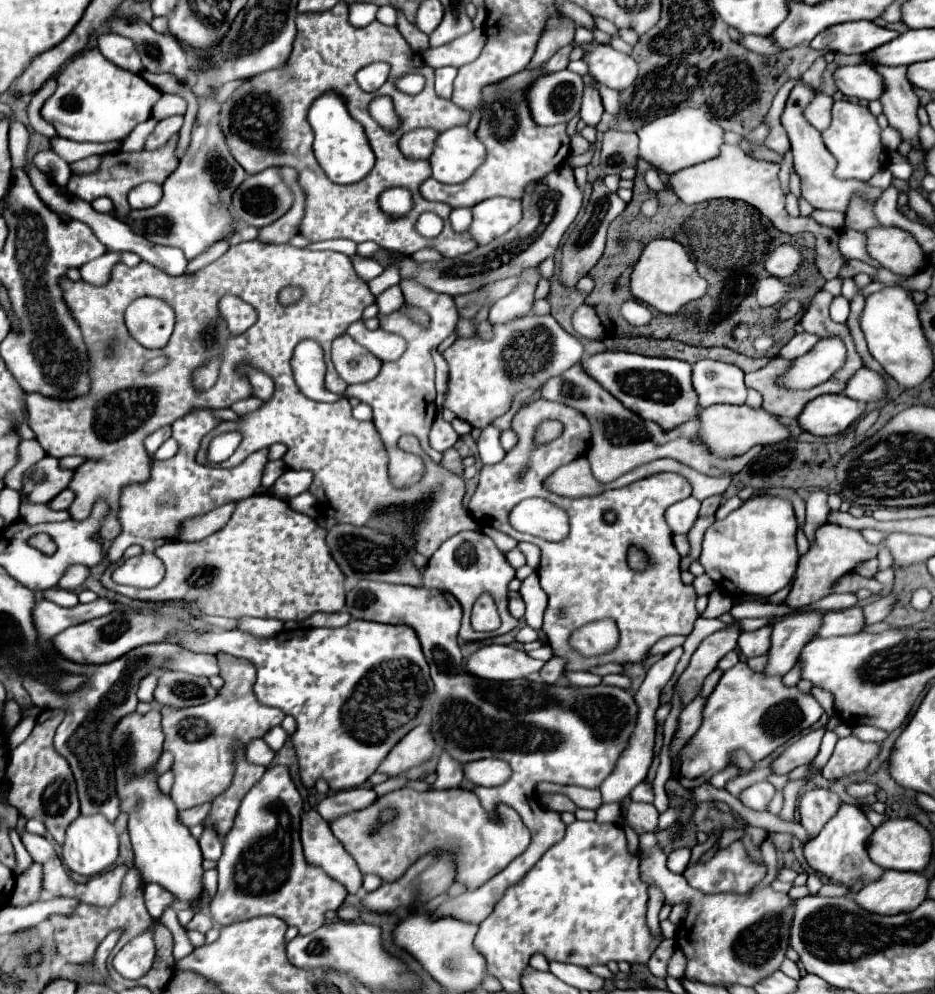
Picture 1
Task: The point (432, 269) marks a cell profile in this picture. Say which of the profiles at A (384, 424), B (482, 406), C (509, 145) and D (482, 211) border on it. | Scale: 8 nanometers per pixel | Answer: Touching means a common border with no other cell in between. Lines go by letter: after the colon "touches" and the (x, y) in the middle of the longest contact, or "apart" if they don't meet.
A: touches (427, 288)
B: touches (527, 268)
C: touches (541, 178)
D: touches (506, 231)

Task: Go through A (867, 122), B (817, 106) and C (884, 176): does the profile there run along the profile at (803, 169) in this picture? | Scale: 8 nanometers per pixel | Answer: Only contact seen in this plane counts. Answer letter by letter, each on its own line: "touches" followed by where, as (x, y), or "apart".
A: touches (836, 162)
B: touches (806, 118)
C: touches (874, 186)

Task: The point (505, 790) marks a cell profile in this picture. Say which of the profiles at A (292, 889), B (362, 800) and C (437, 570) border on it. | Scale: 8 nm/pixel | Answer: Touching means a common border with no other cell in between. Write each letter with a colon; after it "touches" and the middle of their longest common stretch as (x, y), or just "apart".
A: apart
B: apart
C: touches (455, 599)

